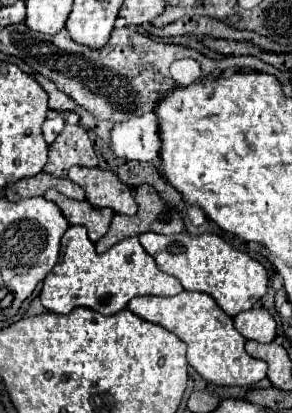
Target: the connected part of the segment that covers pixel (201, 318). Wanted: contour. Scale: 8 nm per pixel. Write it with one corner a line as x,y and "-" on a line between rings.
181,291
175,297
135,297
129,301
127,309
137,317
157,323
167,331
175,333
181,341
187,343
187,361
193,369
205,379
215,385
229,385
229,387
243,387
255,385
267,375
267,363
253,359
245,353
245,337
233,327
233,319
225,315
209,297
207,293
193,293

